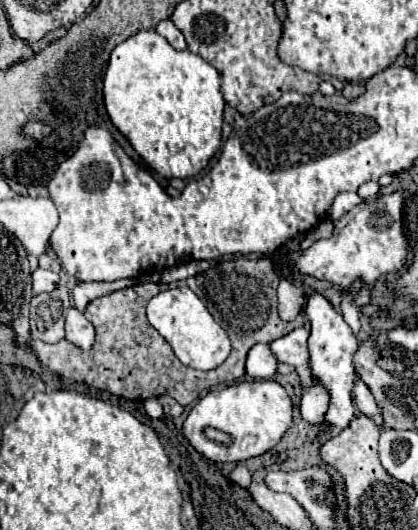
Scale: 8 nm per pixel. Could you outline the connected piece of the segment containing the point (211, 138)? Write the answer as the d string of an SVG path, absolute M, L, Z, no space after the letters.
M140 31L120 43L104 75L104 105L114 127L132 143L136 153L162 177L196 177L214 157L222 139L224 99L220 93L220 73L190 51L176 51L156 31Z

